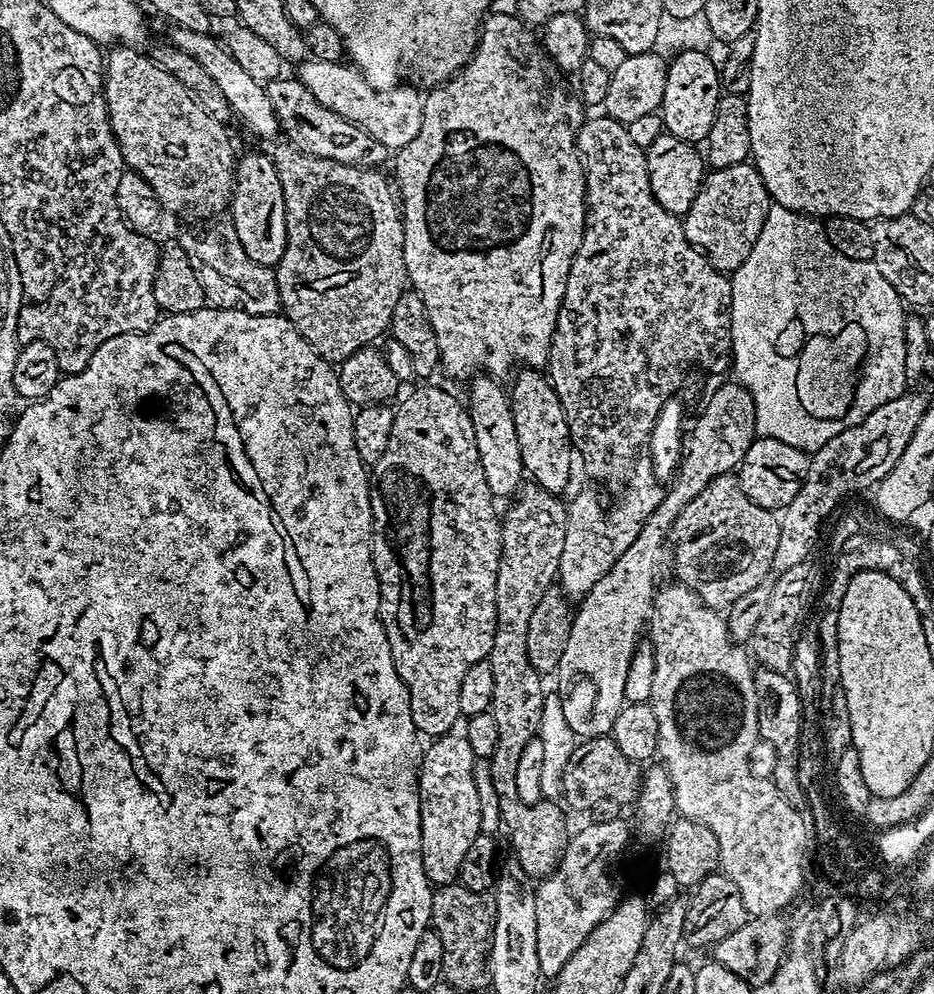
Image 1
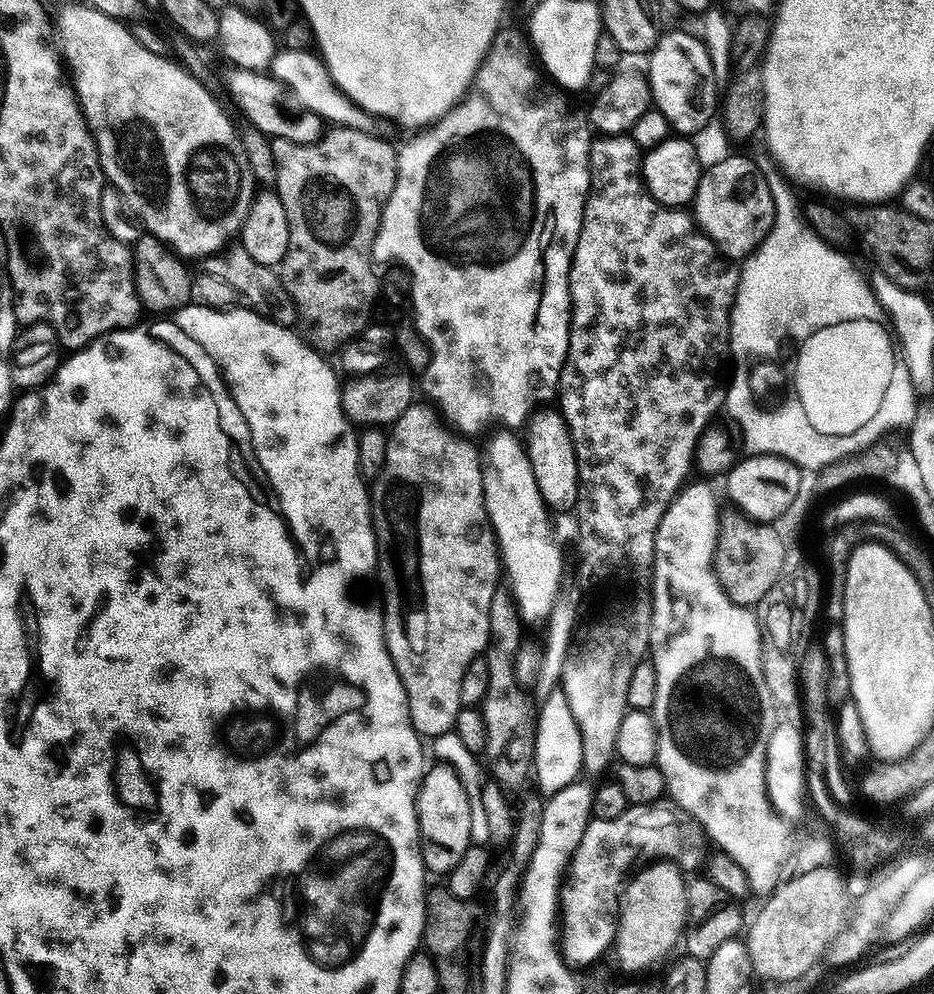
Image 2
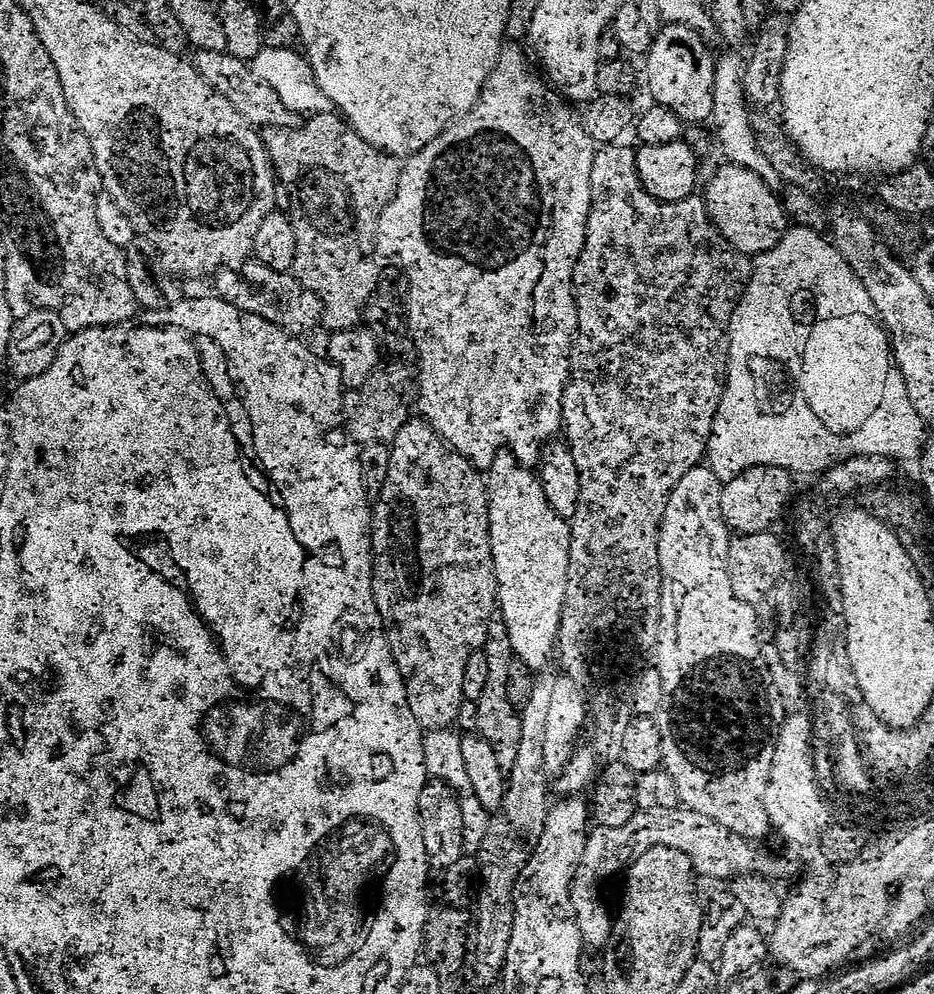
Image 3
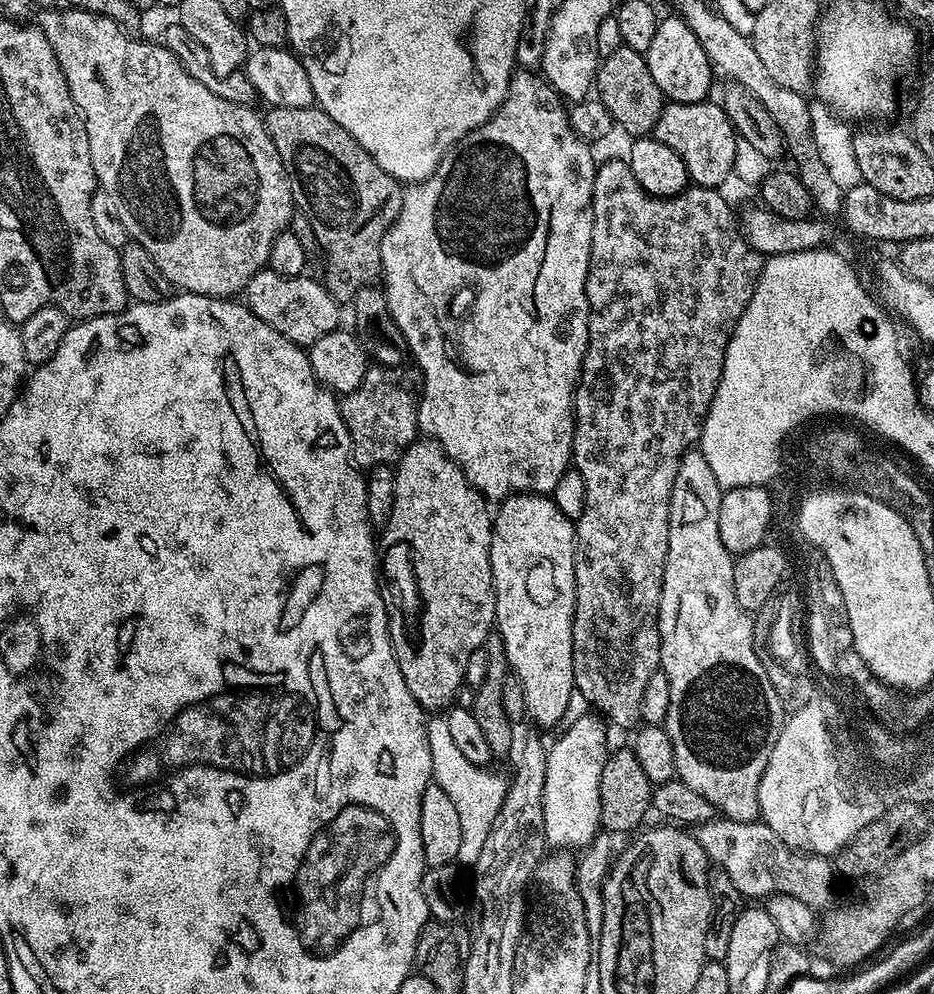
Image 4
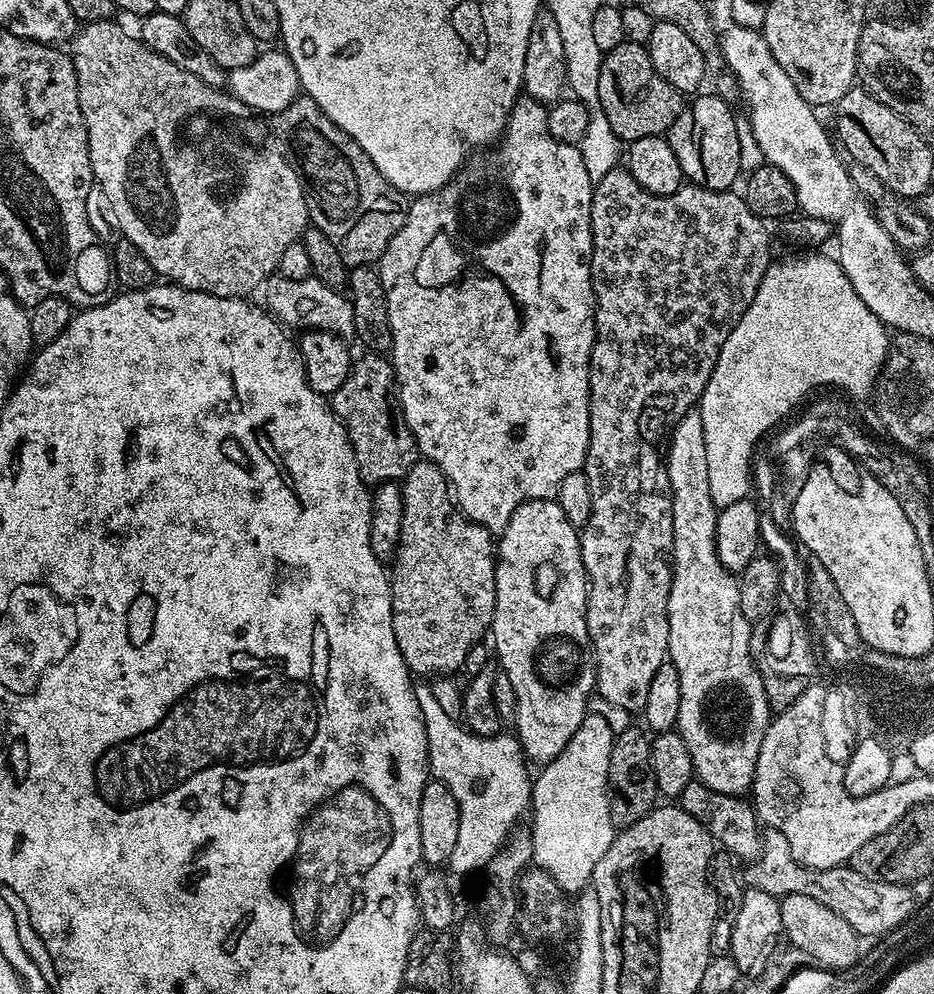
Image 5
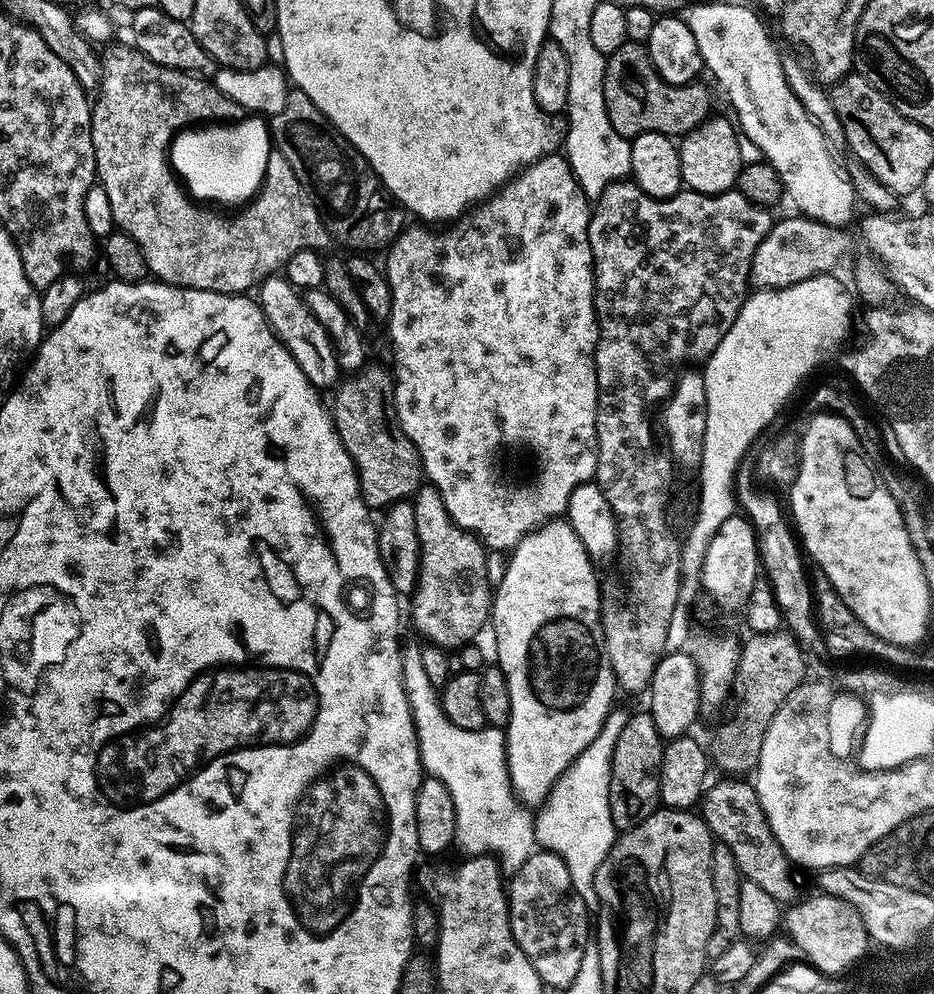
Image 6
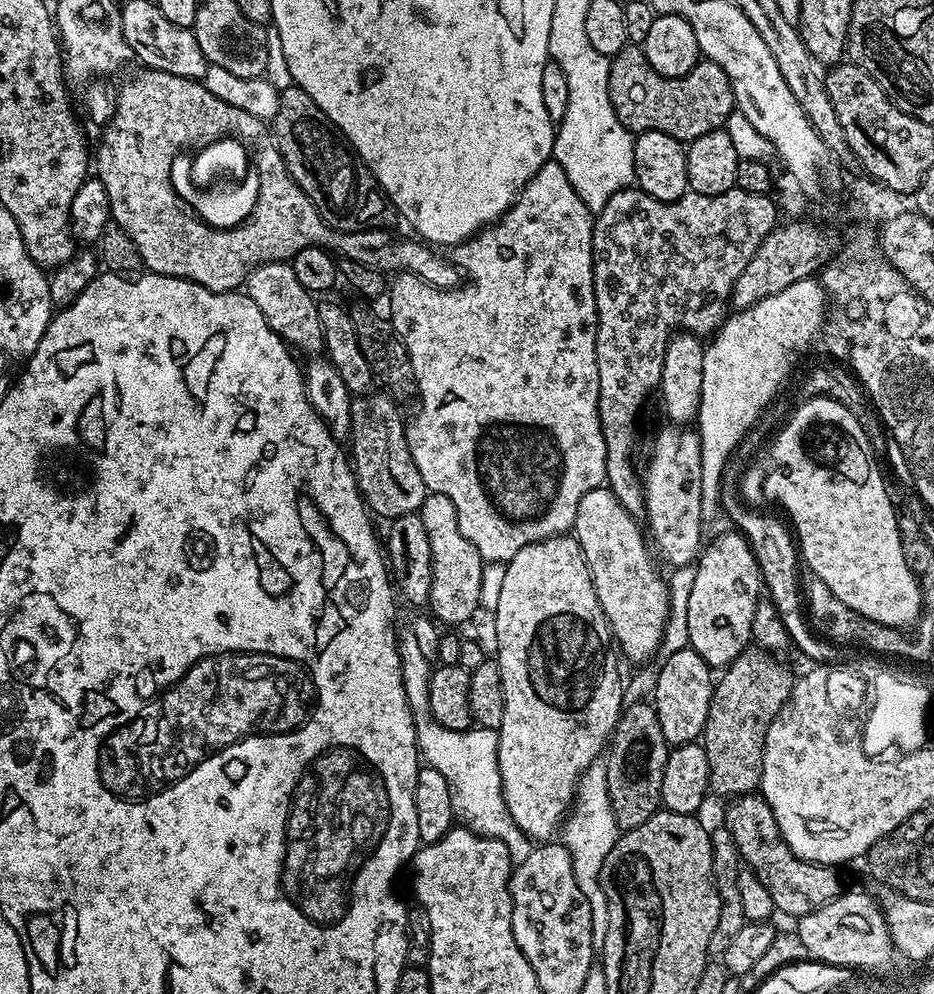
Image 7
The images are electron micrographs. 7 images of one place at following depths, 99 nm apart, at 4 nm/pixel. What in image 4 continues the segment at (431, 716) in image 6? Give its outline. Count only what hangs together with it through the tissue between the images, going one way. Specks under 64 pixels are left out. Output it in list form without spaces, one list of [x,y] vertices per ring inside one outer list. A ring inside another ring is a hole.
[[[433,715],[428,720],[428,741],[430,742],[430,762],[432,763],[432,779],[442,790],[446,790],[450,802],[458,809],[462,829],[462,843],[458,845],[456,860],[461,865],[475,865],[478,854],[482,854],[482,845],[486,842],[486,834],[490,834],[490,826],[494,826],[494,818],[498,818],[498,810],[502,810],[502,802],[508,793],[509,777],[500,772],[491,772],[488,766],[470,762],[458,750],[458,745],[450,735],[444,716]]]

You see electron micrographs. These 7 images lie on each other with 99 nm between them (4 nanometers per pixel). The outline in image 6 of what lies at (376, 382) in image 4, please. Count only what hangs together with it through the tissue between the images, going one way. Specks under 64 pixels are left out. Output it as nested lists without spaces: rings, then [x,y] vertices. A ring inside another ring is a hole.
[[[365,363],[359,372],[339,381],[335,389],[336,401],[330,404],[330,415],[342,446],[346,446],[356,467],[365,504],[372,510],[384,510],[389,504],[415,497],[422,487],[424,468],[420,465],[414,442],[406,438],[396,421],[396,409],[392,403],[393,373],[372,363]]]

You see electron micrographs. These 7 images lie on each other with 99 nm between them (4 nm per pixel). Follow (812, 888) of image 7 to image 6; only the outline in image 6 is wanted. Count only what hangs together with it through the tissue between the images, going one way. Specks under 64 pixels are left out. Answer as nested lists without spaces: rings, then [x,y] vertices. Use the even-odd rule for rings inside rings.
[[[744,778],[720,779],[724,780],[717,784],[709,783],[702,797],[702,815],[708,823],[708,829],[727,848],[735,871],[744,880],[754,882],[754,886],[762,886],[762,890],[766,890],[766,894],[770,894],[770,898],[774,898],[781,906],[793,903],[798,896],[796,884],[792,881],[793,869],[787,854],[774,838],[774,830],[770,830],[770,822],[762,810],[762,802],[755,787],[749,781],[747,784]]]

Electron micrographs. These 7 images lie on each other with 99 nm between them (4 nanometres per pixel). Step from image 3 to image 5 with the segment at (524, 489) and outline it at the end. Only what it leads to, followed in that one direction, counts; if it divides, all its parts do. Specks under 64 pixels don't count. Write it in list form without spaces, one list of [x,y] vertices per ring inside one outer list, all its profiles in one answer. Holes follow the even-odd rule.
[[[555,499],[522,502],[522,506],[518,506],[518,510],[514,510],[514,514],[510,514],[510,522],[506,522],[506,530],[499,533],[498,536],[496,609],[492,615],[490,644],[494,649],[494,656],[498,661],[499,667],[508,675],[511,684],[514,686],[514,694],[518,694],[518,714],[514,721],[514,727],[517,728],[515,731],[518,733],[520,747],[523,748],[525,757],[527,757],[529,761],[537,760],[537,765],[540,766],[548,764],[558,754],[562,754],[566,742],[570,742],[570,738],[574,738],[574,730],[578,730],[578,726],[582,726],[585,716],[587,716],[590,711],[588,699],[594,696],[596,662],[592,651],[592,643],[590,642],[590,634],[586,626],[587,605],[588,575],[584,572],[584,563],[582,562],[582,554],[580,553],[580,532],[566,518],[566,514],[562,514],[562,506],[558,506]]]

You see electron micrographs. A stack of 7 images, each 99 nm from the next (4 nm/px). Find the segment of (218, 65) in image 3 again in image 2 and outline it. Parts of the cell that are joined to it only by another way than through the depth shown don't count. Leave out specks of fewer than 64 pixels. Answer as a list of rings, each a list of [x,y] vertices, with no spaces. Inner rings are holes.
[[[233,67],[232,73],[226,76],[226,92],[232,95],[234,103],[240,107],[240,112],[261,132],[265,138],[277,136],[286,138],[290,142],[299,144],[312,144],[320,139],[326,132],[325,121],[318,114],[305,110],[298,111],[297,116],[291,116],[284,105],[286,89],[284,83],[267,71],[255,72],[245,68]]]

